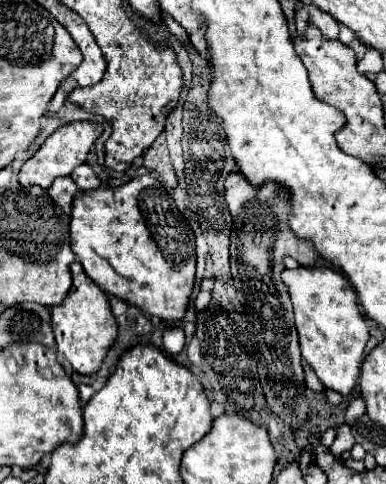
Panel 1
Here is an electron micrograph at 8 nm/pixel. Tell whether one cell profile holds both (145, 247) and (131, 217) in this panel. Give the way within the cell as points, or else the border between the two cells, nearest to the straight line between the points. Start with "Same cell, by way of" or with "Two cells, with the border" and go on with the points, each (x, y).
Same cell, by way of (144, 234), (134, 231)

